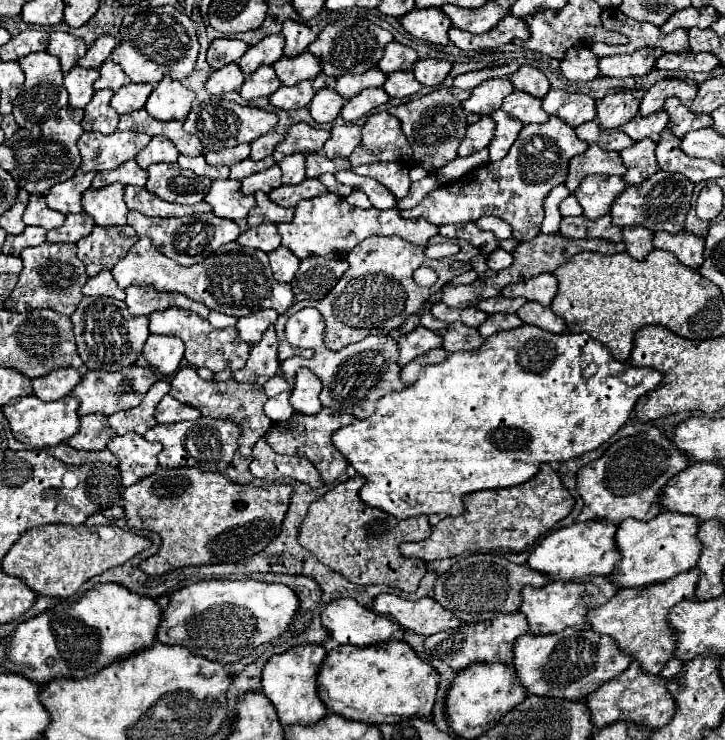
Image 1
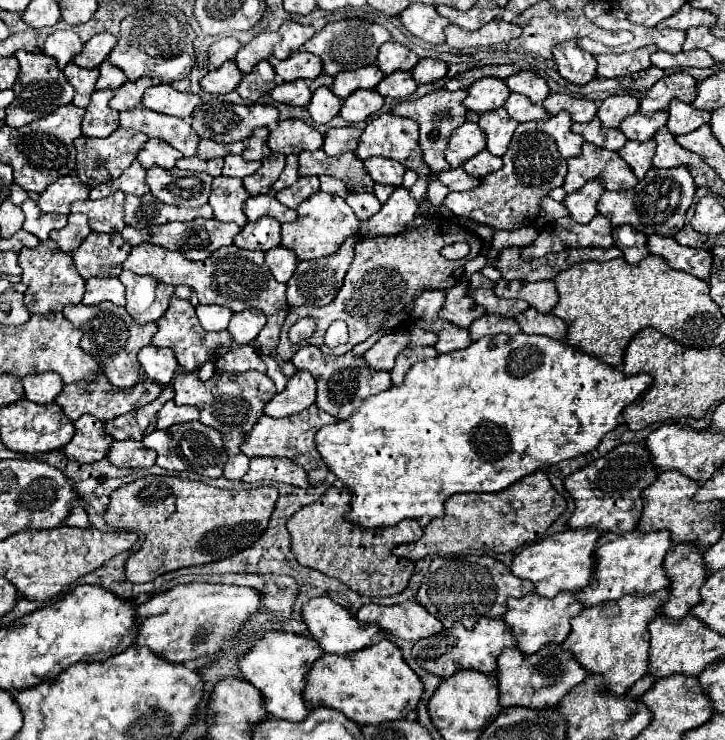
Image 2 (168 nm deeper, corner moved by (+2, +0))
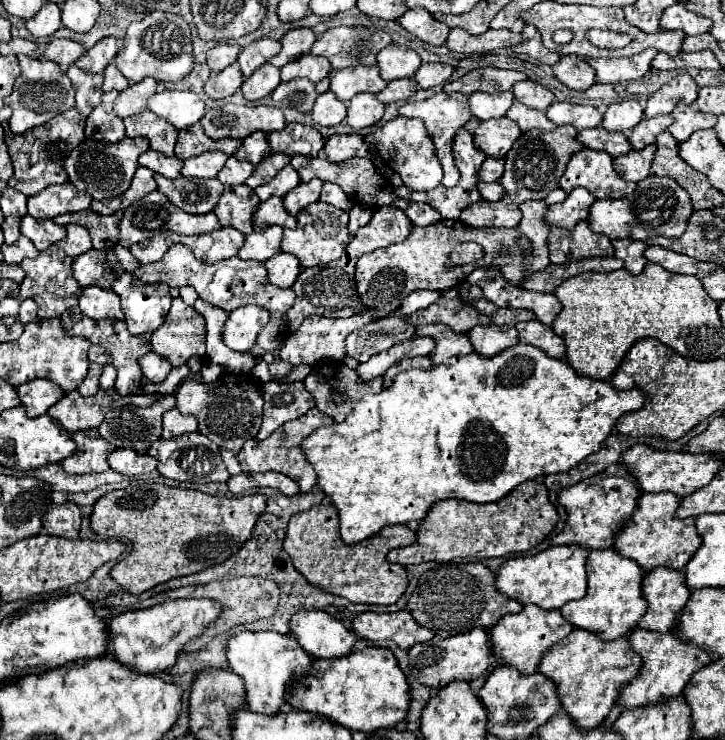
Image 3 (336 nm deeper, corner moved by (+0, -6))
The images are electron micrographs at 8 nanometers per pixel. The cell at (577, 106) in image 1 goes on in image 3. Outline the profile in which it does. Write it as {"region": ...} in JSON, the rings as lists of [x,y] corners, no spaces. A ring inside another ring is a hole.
{"region":[[[552,103],[546,111],[548,119],[556,125],[572,125],[578,131],[586,127],[598,127],[602,115],[596,107],[590,105],[574,105],[574,103]]]}

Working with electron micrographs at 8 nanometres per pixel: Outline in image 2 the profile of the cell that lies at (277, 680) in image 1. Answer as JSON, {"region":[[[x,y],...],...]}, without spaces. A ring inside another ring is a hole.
{"region":[[[266,631],[262,639],[246,655],[238,659],[244,679],[248,679],[264,699],[264,709],[268,715],[288,721],[302,721],[308,715],[308,707],[302,699],[302,689],[306,685],[306,675],[314,661],[324,651],[308,635],[296,635],[286,631]]]}

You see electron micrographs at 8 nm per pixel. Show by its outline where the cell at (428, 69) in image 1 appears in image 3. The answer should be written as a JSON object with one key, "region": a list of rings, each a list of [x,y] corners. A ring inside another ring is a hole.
{"region":[[[422,63],[420,69],[416,71],[414,79],[420,89],[430,89],[434,85],[444,85],[450,79],[452,71],[454,71],[454,67],[444,65],[444,63]]]}

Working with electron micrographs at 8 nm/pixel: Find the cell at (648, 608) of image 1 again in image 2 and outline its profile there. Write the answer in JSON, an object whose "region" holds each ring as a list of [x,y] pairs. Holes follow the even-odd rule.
{"region":[[[662,589],[652,597],[628,595],[618,601],[588,607],[570,621],[572,631],[568,639],[562,643],[562,647],[568,649],[572,657],[584,669],[588,669],[590,675],[600,675],[604,689],[610,695],[622,695],[648,671],[648,641],[650,641],[648,623],[658,615],[666,595],[668,589]]]}

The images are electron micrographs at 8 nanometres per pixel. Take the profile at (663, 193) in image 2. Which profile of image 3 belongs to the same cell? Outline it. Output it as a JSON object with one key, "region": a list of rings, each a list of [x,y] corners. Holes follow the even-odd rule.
{"region":[[[650,175],[642,179],[636,187],[636,191],[628,197],[622,199],[604,199],[604,201],[594,201],[590,207],[590,217],[588,223],[592,231],[604,233],[610,239],[652,239],[652,237],[678,237],[686,229],[686,223],[692,215],[692,203],[690,195],[684,187],[678,187],[674,179]]]}

